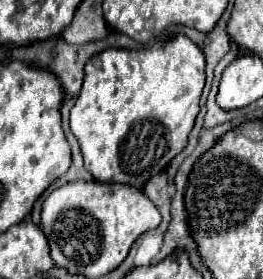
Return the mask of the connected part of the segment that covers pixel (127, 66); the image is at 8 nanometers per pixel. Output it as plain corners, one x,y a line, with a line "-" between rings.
176,34
174,38
166,40
166,42
156,42
154,46
150,48
144,48
144,50
124,50
124,48
106,48
102,50
100,54
94,54
88,62
86,62
86,70
84,70
84,84
82,84
82,92
80,96
76,98
76,104
74,108
70,110
70,130
72,134
78,138
78,144
80,144
80,150
82,150
82,156
84,156
84,166
86,170
94,176
94,180
98,182
108,182
108,184
130,184
134,188
142,188
144,182
148,182
152,176
160,174
166,170
166,166
170,164
170,160
180,154
186,146
186,140
188,140
188,134
194,126
194,120
196,120
196,114
198,114
198,100
200,100
200,94
202,94
202,88
204,88
204,54
202,50
188,38
188,36
182,36
182,34

